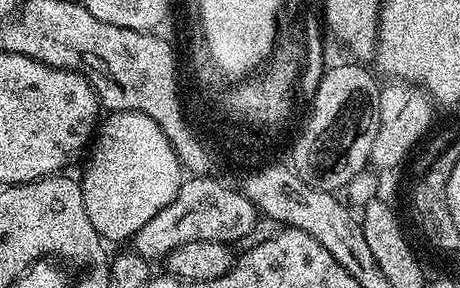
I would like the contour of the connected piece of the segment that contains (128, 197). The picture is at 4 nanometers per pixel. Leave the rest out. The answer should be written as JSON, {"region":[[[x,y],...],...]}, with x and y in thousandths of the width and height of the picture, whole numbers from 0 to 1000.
{"region":[[[246,385],[228,403],[204,458],[200,542],[178,618],[187,753],[196,753],[196,781],[220,833],[278,837],[317,767],[378,698],[396,639],[396,583],[374,493],[317,392]]]}

